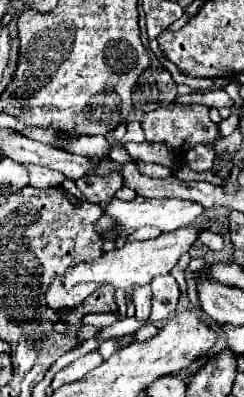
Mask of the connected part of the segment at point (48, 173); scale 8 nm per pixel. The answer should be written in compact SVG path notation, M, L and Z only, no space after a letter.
M27 164L27 170L29 170L29 184L39 190L45 190L49 186L61 186L65 180L63 174L59 174L57 170L51 170L51 168Z

